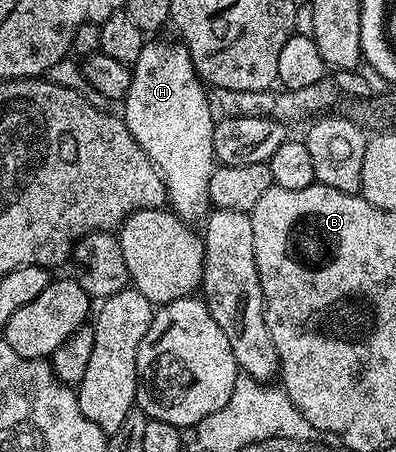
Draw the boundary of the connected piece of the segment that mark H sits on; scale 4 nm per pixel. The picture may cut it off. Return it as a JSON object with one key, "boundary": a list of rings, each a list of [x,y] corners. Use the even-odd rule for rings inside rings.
{"boundary":[[[151,39],[144,44],[141,55],[135,61],[131,70],[131,86],[127,92],[125,100],[122,102],[121,116],[125,124],[129,127],[129,131],[133,135],[133,139],[137,139],[137,143],[145,151],[145,155],[149,155],[149,159],[159,169],[160,175],[163,177],[163,182],[167,184],[167,199],[170,208],[177,214],[182,221],[188,223],[196,223],[195,221],[202,222],[208,216],[209,210],[212,208],[211,200],[209,199],[209,179],[213,175],[213,171],[217,168],[215,160],[215,152],[213,151],[213,131],[215,130],[216,118],[211,117],[213,114],[213,105],[209,100],[208,90],[205,88],[204,82],[201,80],[198,73],[195,72],[195,64],[191,61],[191,56],[187,50],[186,45],[175,41],[155,41],[159,39]]]}

